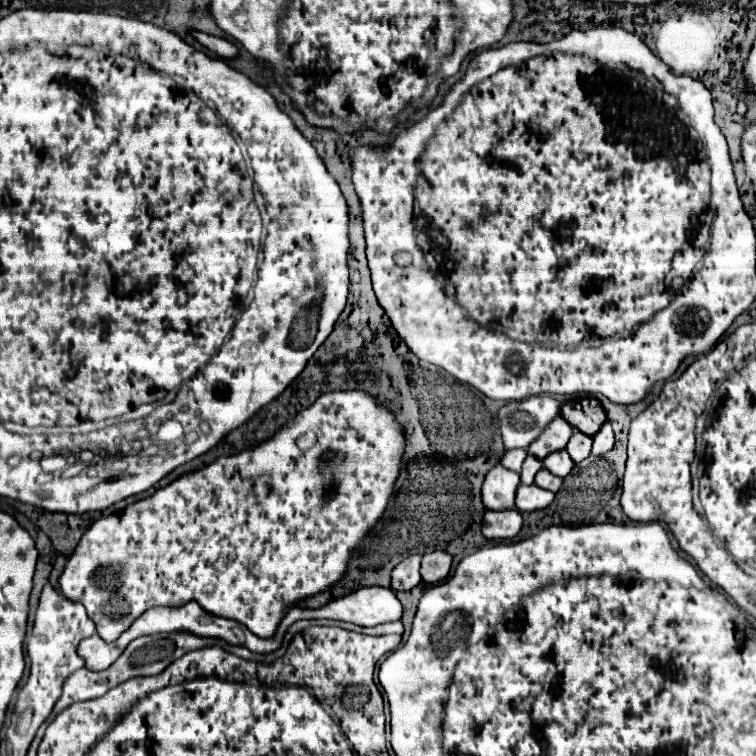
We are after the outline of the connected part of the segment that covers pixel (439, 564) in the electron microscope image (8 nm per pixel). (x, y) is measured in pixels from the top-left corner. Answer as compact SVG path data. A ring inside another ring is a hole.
M444 551L426 553L422 557L422 565L420 565L422 581L428 583L428 585L434 585L434 583L448 577L450 567L452 567L452 557L448 553L444 553Z

